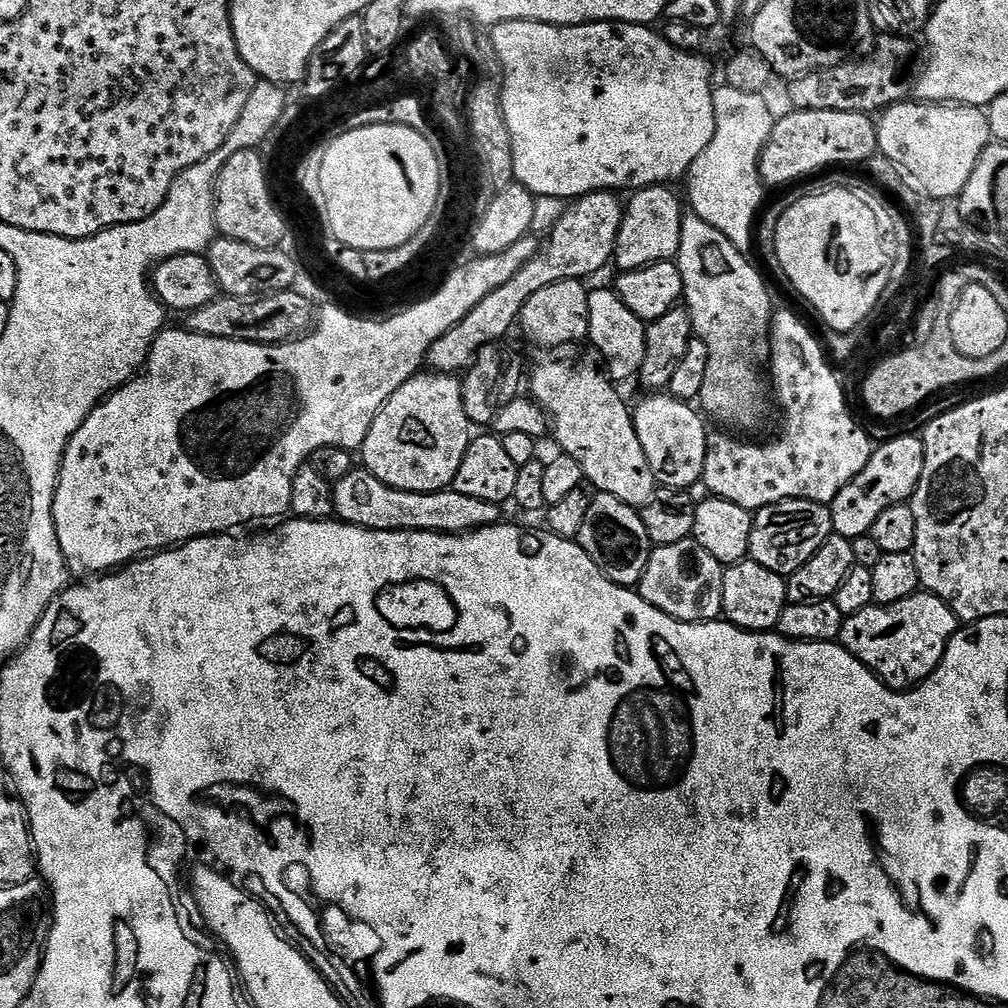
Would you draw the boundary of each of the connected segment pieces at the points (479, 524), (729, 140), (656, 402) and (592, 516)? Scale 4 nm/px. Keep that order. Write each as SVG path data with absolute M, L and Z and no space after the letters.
M363 466L353 467L346 478L335 481L332 489L332 507L335 515L346 524L357 524L370 530L418 530L419 532L473 532L475 528L485 528L491 524L501 523L501 505L482 502L482 498L466 498L466 494L458 494L451 490L442 492L403 492L397 488L386 486L374 474L370 474Z
M729 86L713 91L714 138L698 154L686 177L691 211L710 222L714 230L726 234L743 253L752 244L752 223L766 193L766 185L760 181L760 155L772 133L774 115L763 98L759 92L748 93Z
M648 394L645 397L634 408L634 419L638 442L642 442L642 450L646 450L650 470L654 470L657 485L687 490L704 474L710 435L709 429L704 429L705 417L691 403L667 394Z
M605 492L593 495L590 510L586 510L586 519L582 521L578 543L582 550L586 550L594 566L598 566L601 574L623 588L639 585L642 570L646 570L646 562L654 547L650 534L646 534L646 526L642 526L639 511L614 498L614 494Z

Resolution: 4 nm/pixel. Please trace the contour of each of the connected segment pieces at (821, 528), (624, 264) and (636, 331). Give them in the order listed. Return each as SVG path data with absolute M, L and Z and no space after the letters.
M783 500L761 508L753 515L750 556L762 566L766 566L766 570L774 570L779 576L787 578L831 535L832 509L829 505L813 500Z
M668 186L642 188L631 193L624 204L622 226L618 230L618 242L614 264L620 272L633 272L663 260L675 261L682 244L682 218L685 209L680 209L680 200Z
M611 287L589 291L588 294L588 334L591 347L600 354L603 367L613 381L639 377L642 358L646 358L645 321L639 320L622 302L622 298Z

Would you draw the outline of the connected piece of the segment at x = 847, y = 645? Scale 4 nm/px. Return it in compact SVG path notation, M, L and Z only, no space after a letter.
M919 591L893 604L873 603L871 608L844 617L839 645L858 658L887 688L911 690L942 662L948 640L956 633L955 614L942 598Z

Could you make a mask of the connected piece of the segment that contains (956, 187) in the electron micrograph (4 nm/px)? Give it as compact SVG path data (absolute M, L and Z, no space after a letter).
M891 104L876 120L876 147L879 155L890 158L911 183L930 198L952 202L970 182L978 158L993 143L988 114L971 104Z

